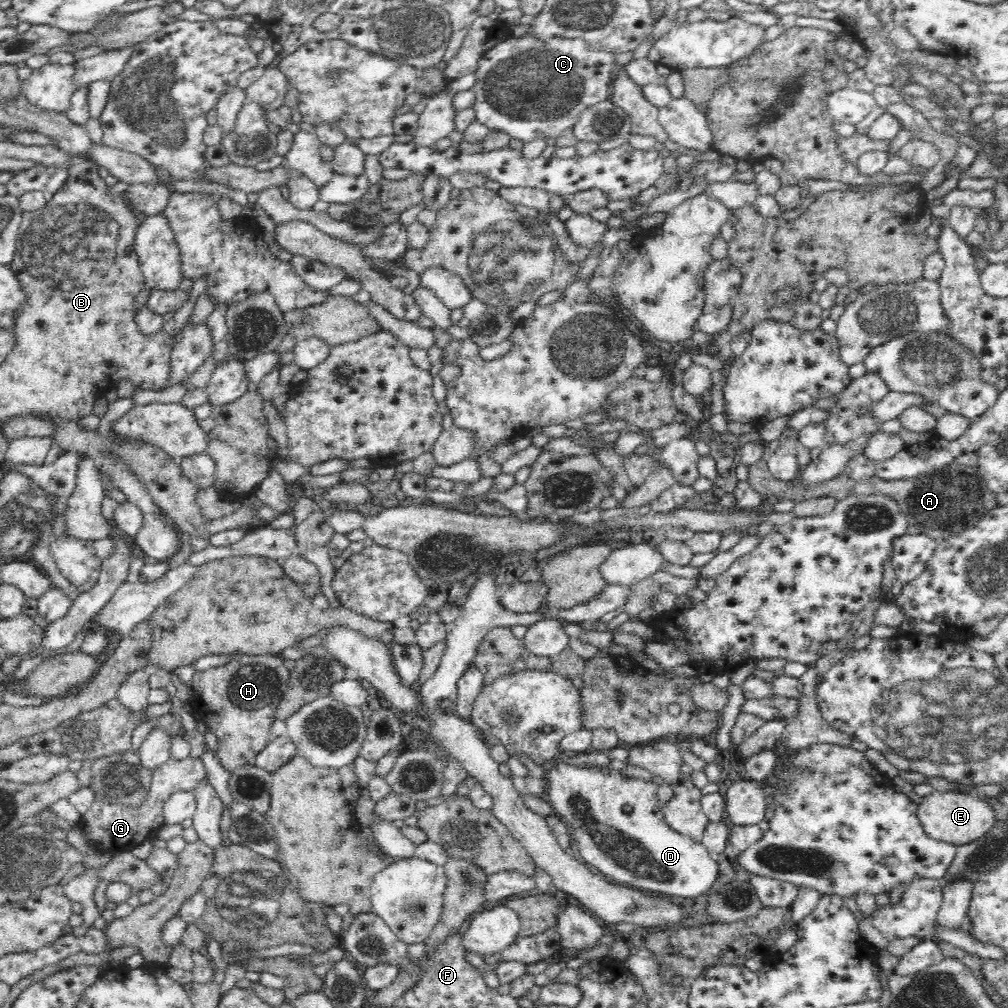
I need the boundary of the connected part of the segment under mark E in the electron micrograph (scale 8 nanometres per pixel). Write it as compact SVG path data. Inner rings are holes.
M933 791L928 794L917 804L916 814L924 832L930 838L957 848L969 842L979 843L980 838L992 831L996 824L993 808L987 802L976 796L954 791Z

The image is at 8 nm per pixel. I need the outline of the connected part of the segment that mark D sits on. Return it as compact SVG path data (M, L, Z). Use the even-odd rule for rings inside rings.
M558 763L546 772L547 778L550 780L550 801L554 807L554 814L559 816L566 824L567 830L570 833L570 838L577 842L577 848L580 850L580 855L584 857L585 864L591 864L602 873L613 878L615 883L630 885L634 888L642 890L656 890L656 893L670 894L670 896L684 896L684 898L696 898L696 896L706 896L709 892L713 891L713 886L718 880L720 874L719 864L714 861L708 850L698 842L693 842L691 838L682 836L678 832L674 832L661 817L661 810L659 808L662 803L658 801L657 789L658 786L653 782L645 782L628 776L622 776L618 770L610 770L607 766L592 766L592 768L574 766L570 764Z

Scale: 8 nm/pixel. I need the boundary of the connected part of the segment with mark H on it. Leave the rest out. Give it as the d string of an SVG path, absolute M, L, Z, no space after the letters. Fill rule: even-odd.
M240 653L238 660L232 660L226 666L196 670L189 682L192 717L196 721L203 721L218 738L216 758L228 773L245 766L250 758L266 748L275 721L277 702L289 687L289 674L282 654Z

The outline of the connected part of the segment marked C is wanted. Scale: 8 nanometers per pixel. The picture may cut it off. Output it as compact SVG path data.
M524 35L522 37L510 37L490 48L482 58L480 58L476 70L476 84L474 84L474 91L476 91L476 100L473 109L476 112L475 118L482 121L489 129L500 129L510 133L511 138L518 139L525 142L537 140L539 138L547 140L549 138L556 138L564 129L573 128L578 122L579 114L587 108L596 106L602 101L608 100L611 95L611 83L616 69L615 55L606 50L598 50L588 48L587 44L582 39L551 39L548 42L532 41L530 36Z

